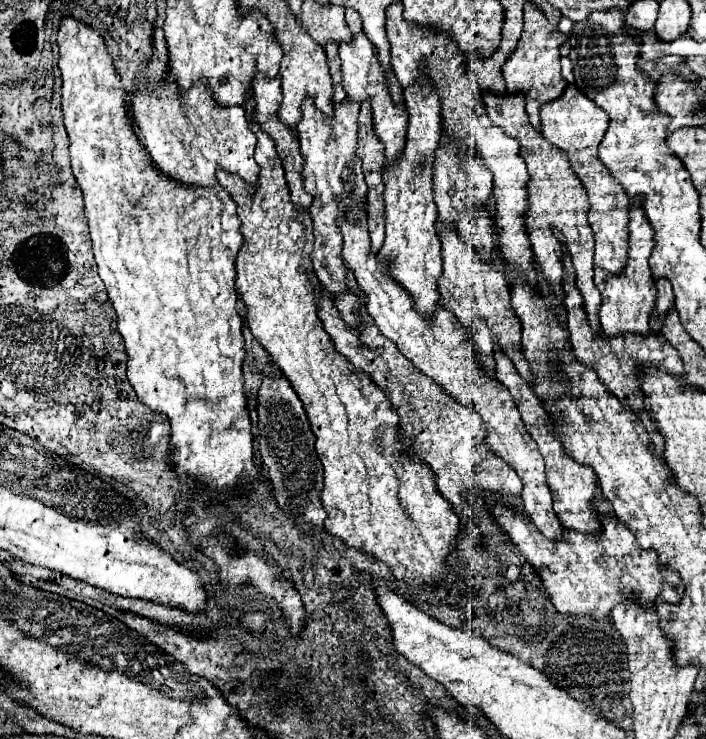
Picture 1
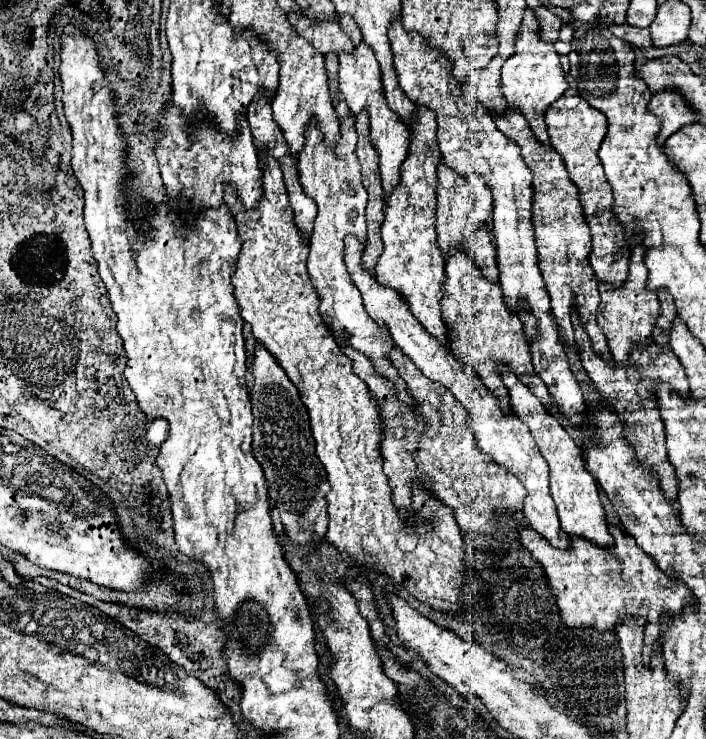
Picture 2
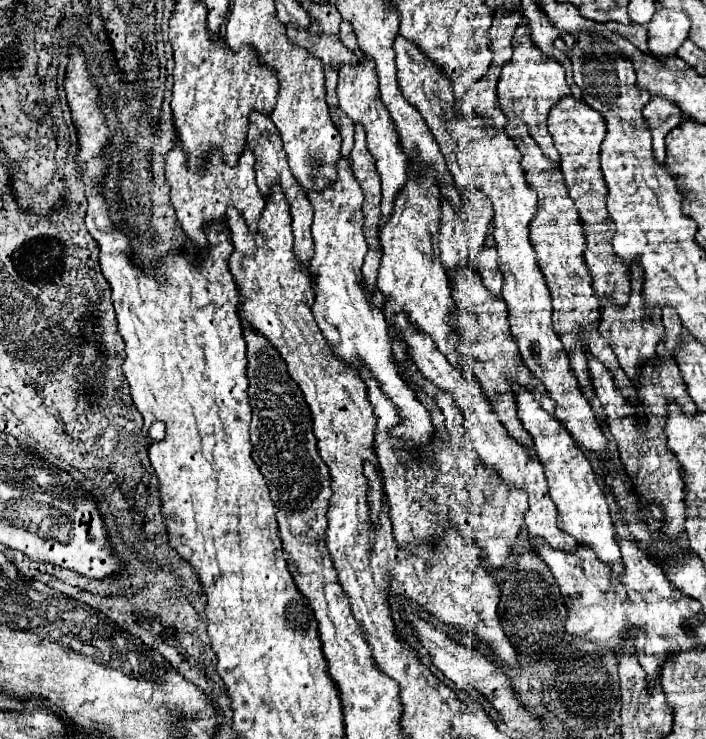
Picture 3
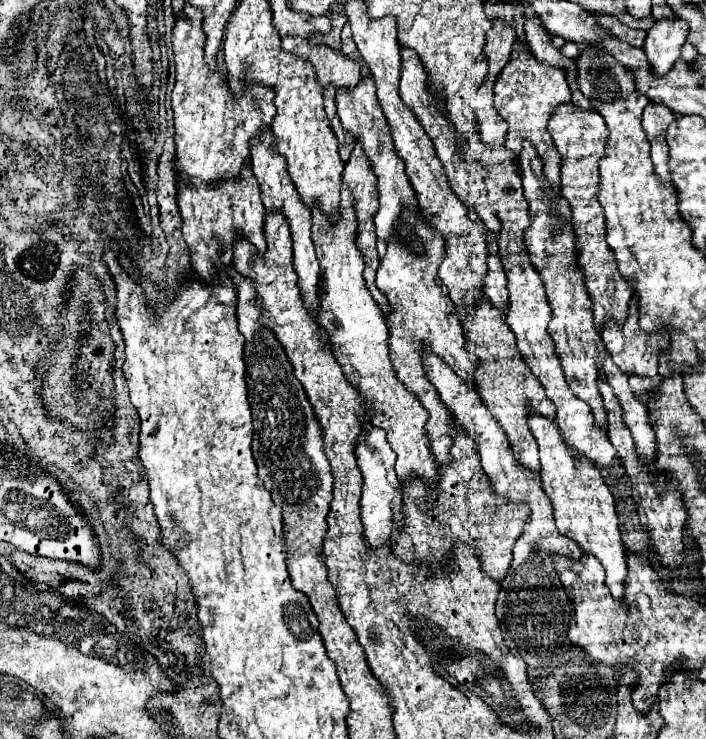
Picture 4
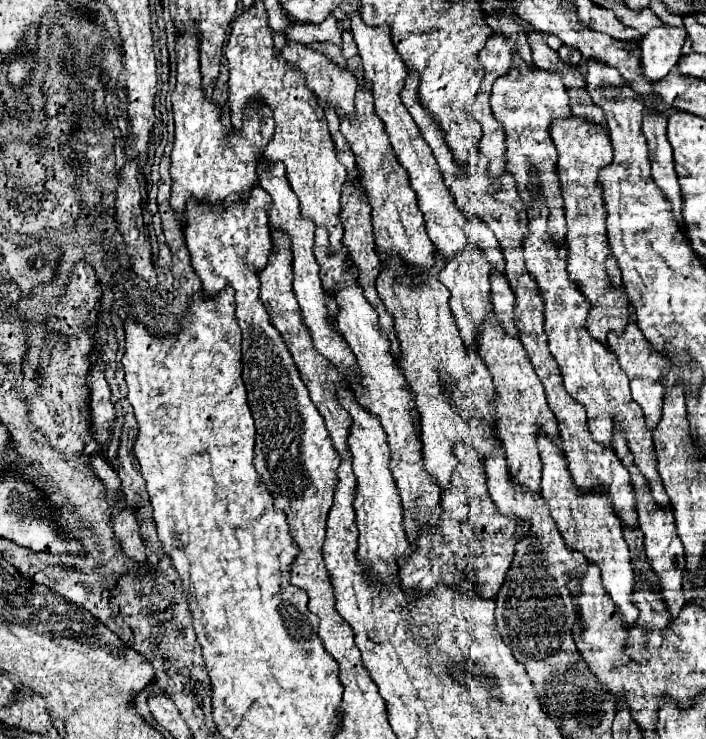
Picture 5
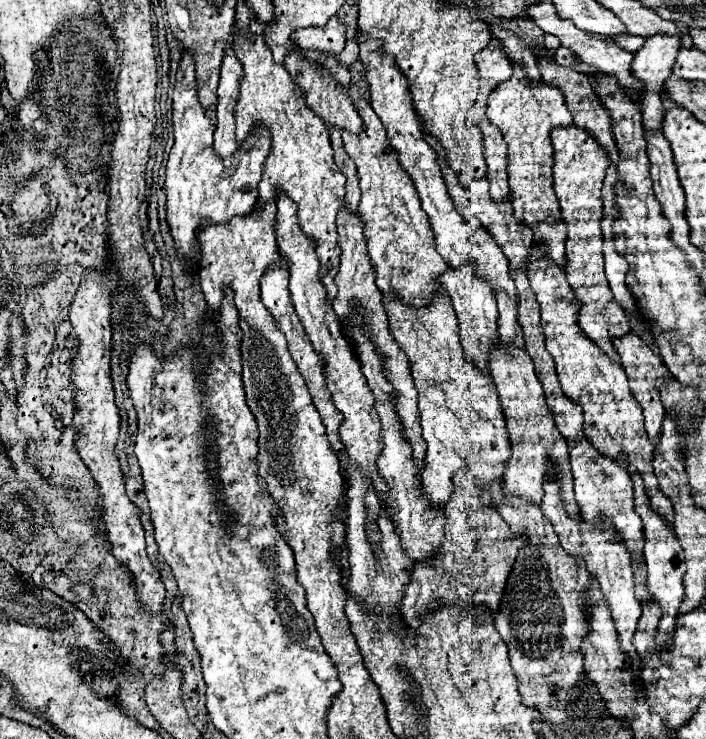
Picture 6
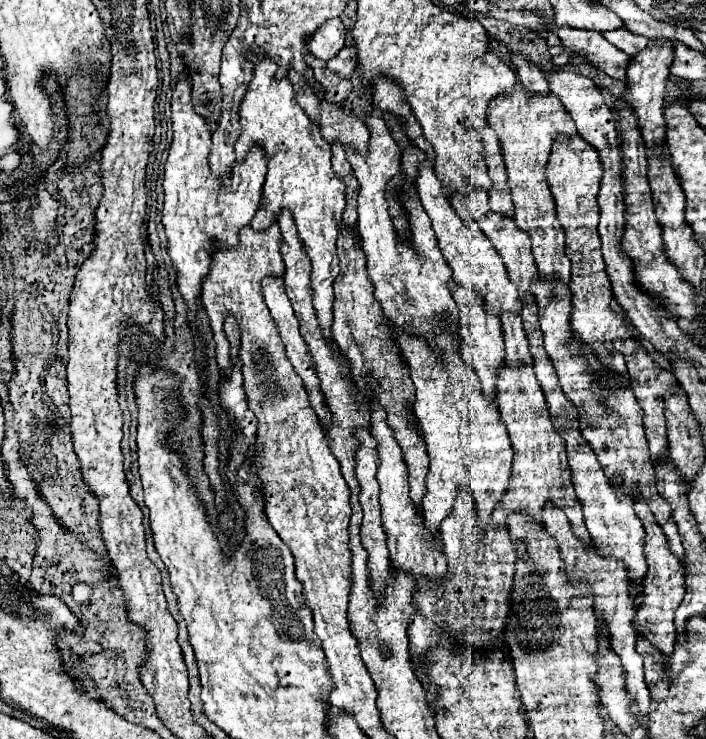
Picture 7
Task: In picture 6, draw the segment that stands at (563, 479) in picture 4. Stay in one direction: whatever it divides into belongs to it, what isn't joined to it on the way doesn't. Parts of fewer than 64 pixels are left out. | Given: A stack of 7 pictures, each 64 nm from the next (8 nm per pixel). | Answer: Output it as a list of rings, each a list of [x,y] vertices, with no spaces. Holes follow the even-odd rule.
[[[548,476],[548,484],[544,484],[542,510],[544,510],[546,518],[552,522],[556,534],[560,536],[560,544],[566,553],[578,561],[586,562],[588,572],[600,580],[600,590],[608,600],[612,618],[614,618],[616,628],[618,628],[618,640],[622,644],[622,650],[630,656],[632,666],[636,666],[634,676],[636,676],[636,682],[640,682],[638,680],[640,660],[638,660],[636,648],[632,646],[632,636],[634,636],[638,618],[642,614],[642,606],[634,596],[634,576],[632,576],[632,564],[630,564],[628,548],[624,548],[624,544],[616,544],[616,540],[612,540],[612,536],[608,536],[608,532],[596,532],[596,528],[588,528],[588,524],[584,524],[582,516],[580,516],[580,520],[572,520],[572,516],[566,512],[562,500],[560,500],[560,488],[556,488],[556,484],[552,484],[552,476]]]

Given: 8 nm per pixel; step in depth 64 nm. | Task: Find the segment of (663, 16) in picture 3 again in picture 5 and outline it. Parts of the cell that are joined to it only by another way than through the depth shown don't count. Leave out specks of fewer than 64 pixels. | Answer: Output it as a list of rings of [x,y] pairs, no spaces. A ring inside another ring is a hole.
[[[668,24],[652,28],[652,32],[648,32],[640,40],[644,76],[650,80],[662,80],[678,62],[684,40],[686,40],[684,28],[674,28]]]

